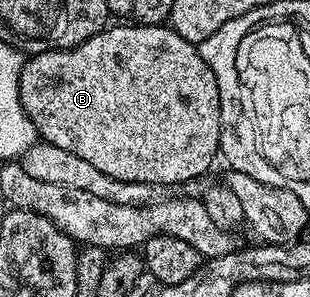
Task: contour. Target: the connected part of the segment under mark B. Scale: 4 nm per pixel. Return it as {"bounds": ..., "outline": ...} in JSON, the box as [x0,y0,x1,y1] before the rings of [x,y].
{"bounds":[20,25,220,183],"outline":[[[110,25],[105,31],[88,37],[75,47],[60,49],[59,51],[38,51],[34,56],[27,58],[22,65],[20,73],[20,101],[24,105],[24,113],[32,121],[32,125],[38,130],[41,142],[56,145],[56,149],[65,149],[67,153],[76,153],[88,165],[100,169],[100,173],[108,173],[116,181],[132,181],[133,183],[190,183],[198,179],[220,155],[220,89],[212,69],[204,61],[204,57],[198,52],[197,46],[184,37],[180,37],[169,25],[156,27],[143,27],[133,25]]]}

